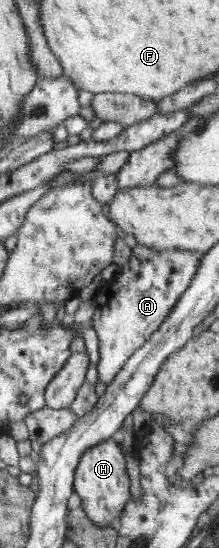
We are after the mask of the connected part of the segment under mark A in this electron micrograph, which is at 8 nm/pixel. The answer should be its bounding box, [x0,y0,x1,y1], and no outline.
[93,243,200,385]

